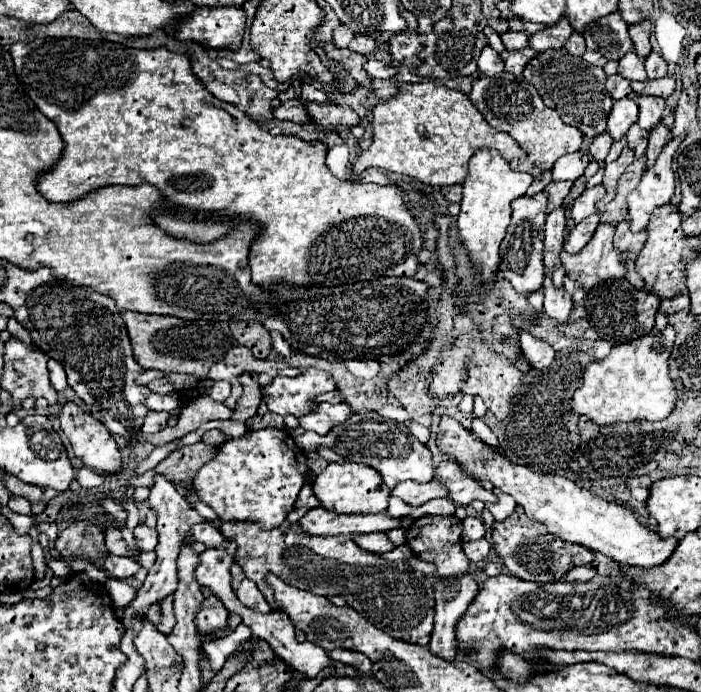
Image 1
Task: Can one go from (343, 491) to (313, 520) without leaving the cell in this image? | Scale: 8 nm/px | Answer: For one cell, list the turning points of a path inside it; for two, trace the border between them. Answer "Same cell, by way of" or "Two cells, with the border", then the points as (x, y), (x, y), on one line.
Two cells, with the border (320, 505), (325, 510), (330, 510), (330, 513), (337, 513), (340, 515), (378, 514), (379, 512), (385, 512)

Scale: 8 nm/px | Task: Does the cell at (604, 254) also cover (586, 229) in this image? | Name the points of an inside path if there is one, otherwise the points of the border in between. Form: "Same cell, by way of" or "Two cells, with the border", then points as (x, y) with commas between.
Two cells, with the border (564, 249), (565, 252), (572, 255), (581, 253), (581, 250), (584, 250), (584, 247), (588, 245), (591, 238), (595, 235), (600, 223)

